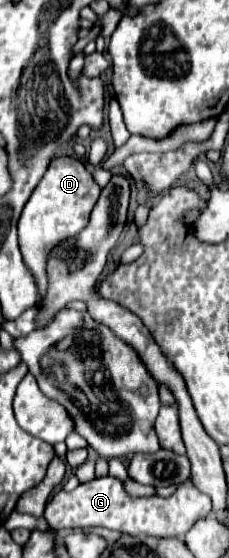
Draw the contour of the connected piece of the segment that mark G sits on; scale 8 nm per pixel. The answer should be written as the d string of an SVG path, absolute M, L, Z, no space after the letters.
M113 476L95 478L91 482L79 484L73 492L57 492L45 506L45 518L55 528L91 528L103 526L123 534L143 534L159 538L183 538L185 532L211 512L211 498L201 494L191 482L185 482L169 498L149 496L149 498L129 498L123 492L123 482Z

